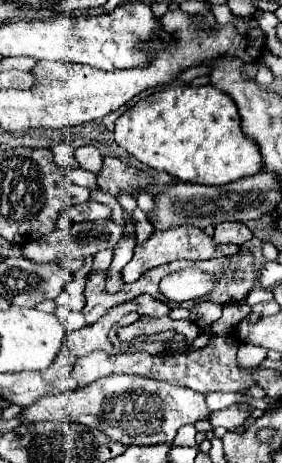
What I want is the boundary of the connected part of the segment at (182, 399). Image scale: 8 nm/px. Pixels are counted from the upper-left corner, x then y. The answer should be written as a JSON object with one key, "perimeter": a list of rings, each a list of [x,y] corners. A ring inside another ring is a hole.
{"perimeter":[[[109,375],[109,377],[89,383],[87,387],[71,391],[71,393],[43,397],[35,405],[23,409],[23,417],[27,423],[37,423],[37,421],[83,423],[91,429],[101,429],[111,441],[121,441],[125,447],[129,447],[129,445],[159,445],[159,443],[171,445],[179,427],[183,427],[187,423],[195,423],[197,419],[209,417],[209,409],[205,405],[205,397],[187,387],[175,387],[165,381],[157,381],[157,379],[149,379],[149,377],[141,377],[141,375]]]}

